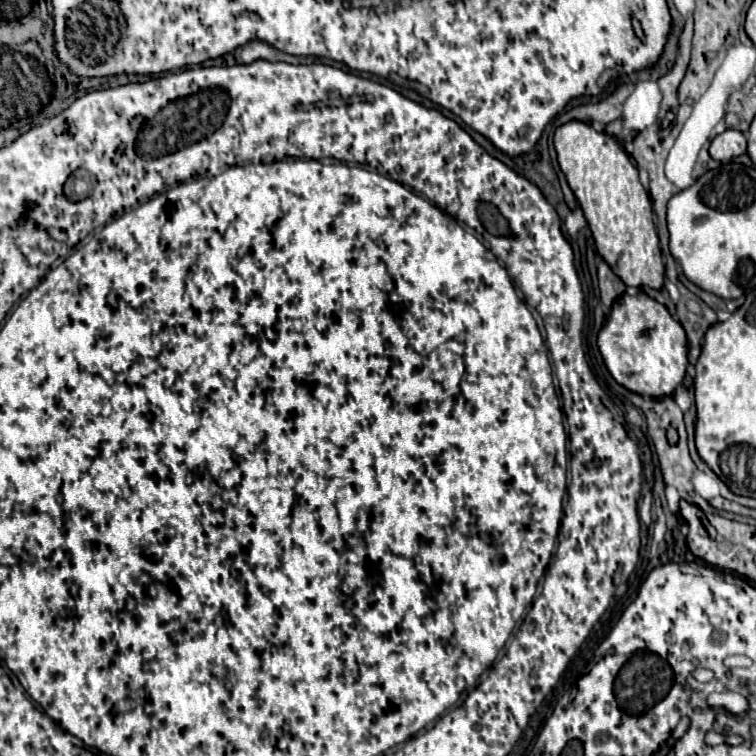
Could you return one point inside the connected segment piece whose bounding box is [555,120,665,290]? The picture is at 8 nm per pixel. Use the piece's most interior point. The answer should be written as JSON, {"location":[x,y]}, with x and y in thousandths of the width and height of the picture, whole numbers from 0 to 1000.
{"location":[799,238]}

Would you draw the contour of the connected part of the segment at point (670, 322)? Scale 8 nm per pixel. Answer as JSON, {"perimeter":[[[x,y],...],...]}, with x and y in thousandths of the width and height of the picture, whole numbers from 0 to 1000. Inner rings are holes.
{"perimeter":[[[853,386],[840,392],[824,389],[811,402],[803,426],[792,439],[790,455],[808,497],[840,521],[882,526],[890,524],[906,503],[911,460],[909,444],[903,442],[903,431],[898,431],[898,426],[890,423],[890,418],[877,402],[864,397]]]}

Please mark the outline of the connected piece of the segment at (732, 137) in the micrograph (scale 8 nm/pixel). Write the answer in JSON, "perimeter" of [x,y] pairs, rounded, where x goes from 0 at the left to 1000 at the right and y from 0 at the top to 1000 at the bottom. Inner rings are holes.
{"perimeter":[[[962,169],[956,177],[946,180],[940,185],[940,196],[938,196],[940,209],[956,217],[966,214],[972,206],[985,204],[985,201],[988,201],[985,177],[978,172],[967,172],[967,169]]]}

